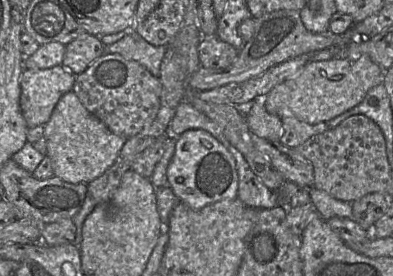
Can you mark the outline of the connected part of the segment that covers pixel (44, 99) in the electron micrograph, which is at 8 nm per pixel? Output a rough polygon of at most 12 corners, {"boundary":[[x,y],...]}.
{"boundary":[[63,65],[24,69],[20,108],[28,128],[47,124],[75,77]]}

